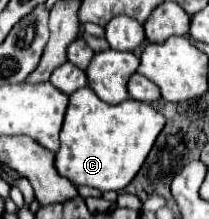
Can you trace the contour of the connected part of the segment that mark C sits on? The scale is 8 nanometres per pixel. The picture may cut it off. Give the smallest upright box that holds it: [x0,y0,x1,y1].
[55,86,165,192]

